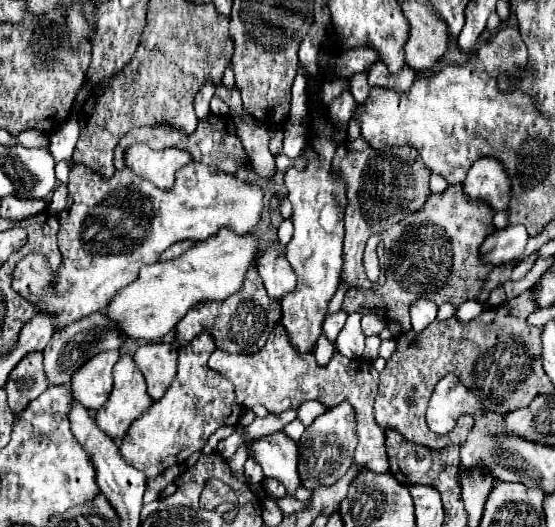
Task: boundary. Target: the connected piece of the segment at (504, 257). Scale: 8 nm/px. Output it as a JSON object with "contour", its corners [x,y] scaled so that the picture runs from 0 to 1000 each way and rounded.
{"contour":[[[912,429],[883,444],[865,467],[865,490],[876,501],[905,505],[944,478],[951,459],[951,440],[944,429]]]}

